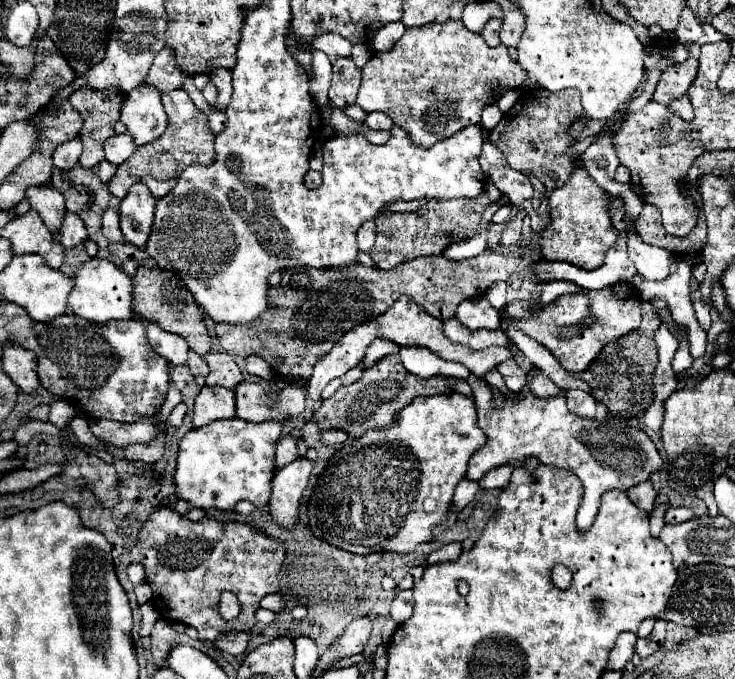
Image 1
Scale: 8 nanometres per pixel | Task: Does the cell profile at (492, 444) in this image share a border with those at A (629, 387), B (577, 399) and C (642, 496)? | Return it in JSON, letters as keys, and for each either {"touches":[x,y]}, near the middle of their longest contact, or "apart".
{"A":{"touches":[619,415]},"B":{"touches":[574,412]},"C":{"touches":[637,484]}}

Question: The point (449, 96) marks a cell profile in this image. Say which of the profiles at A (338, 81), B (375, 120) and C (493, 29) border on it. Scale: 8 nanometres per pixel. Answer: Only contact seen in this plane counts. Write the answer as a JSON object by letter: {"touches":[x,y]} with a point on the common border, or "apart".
{"A":{"touches":[359,86]},"B":{"touches":[385,114]},"C":{"touches":[487,43]}}

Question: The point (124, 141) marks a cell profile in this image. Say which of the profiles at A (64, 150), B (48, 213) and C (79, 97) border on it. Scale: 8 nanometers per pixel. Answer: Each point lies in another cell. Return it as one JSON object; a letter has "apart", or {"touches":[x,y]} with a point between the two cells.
{"A":"apart","B":"apart","C":{"touches":[102,145]}}

